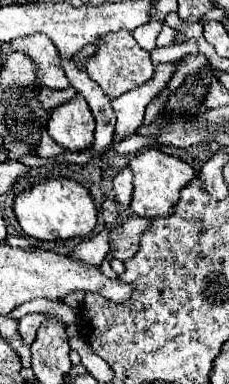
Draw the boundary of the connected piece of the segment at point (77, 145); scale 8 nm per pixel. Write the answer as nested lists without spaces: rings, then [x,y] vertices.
[[[78,96],[50,114],[46,130],[66,152],[80,152],[92,146],[94,116],[84,98]]]

